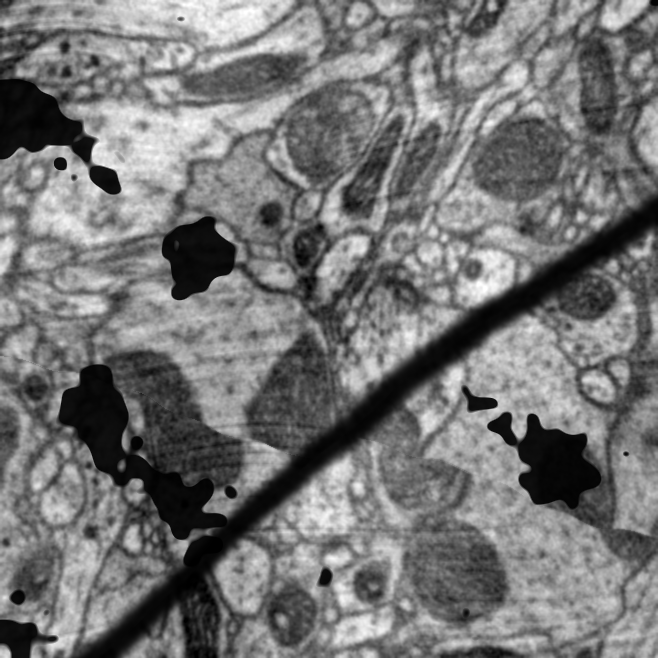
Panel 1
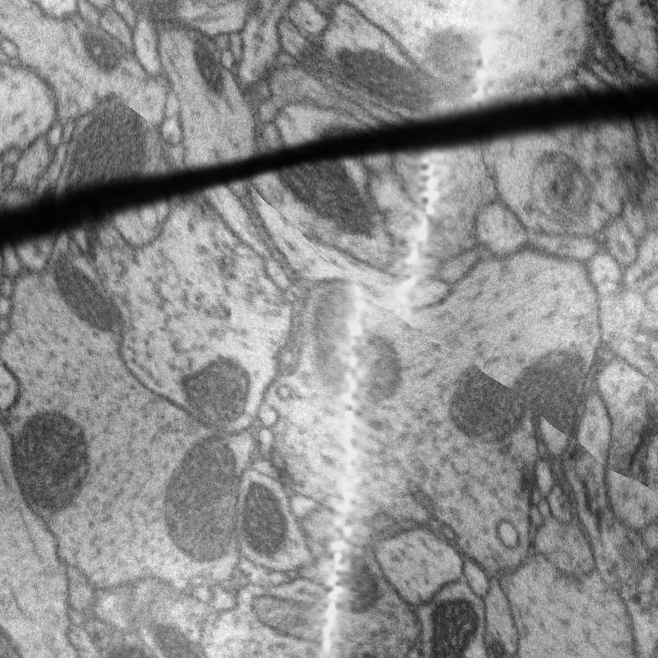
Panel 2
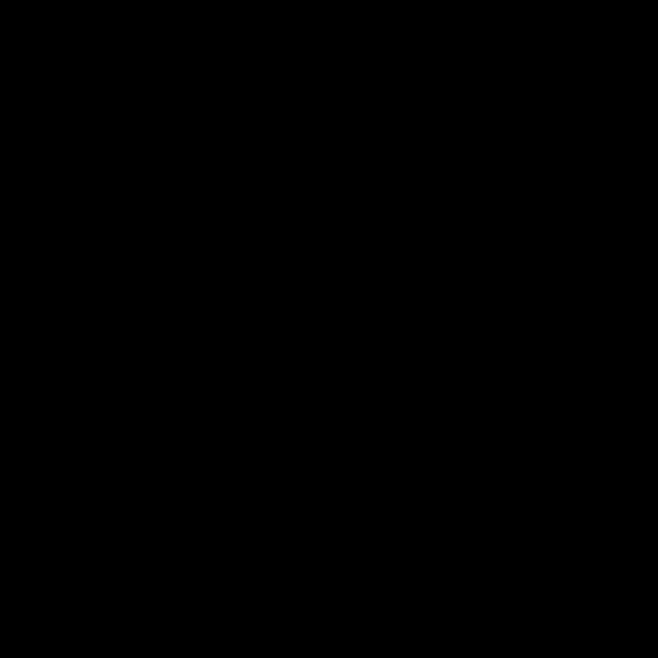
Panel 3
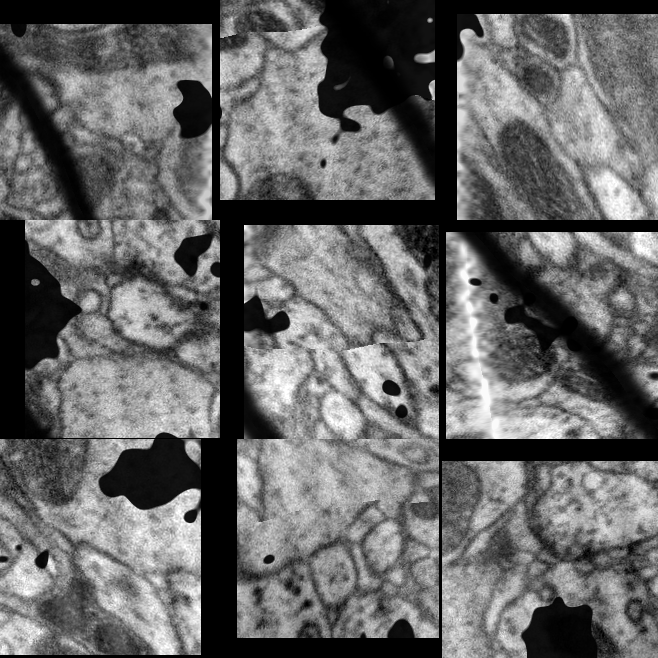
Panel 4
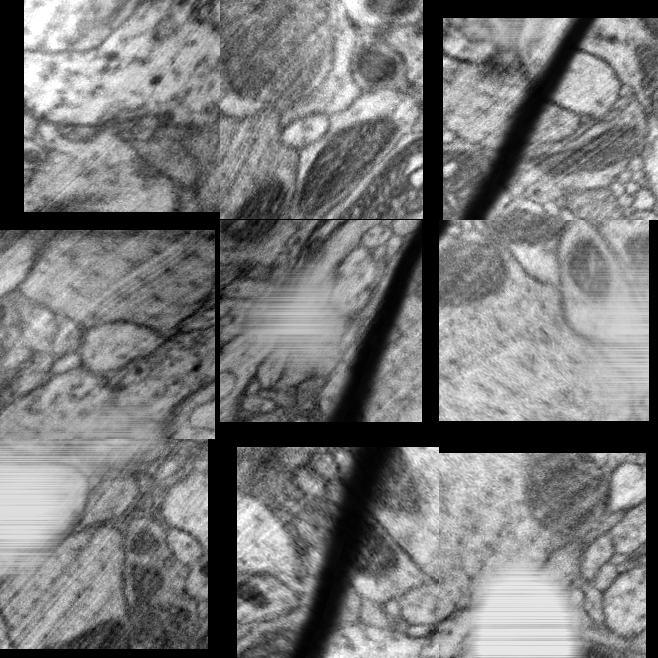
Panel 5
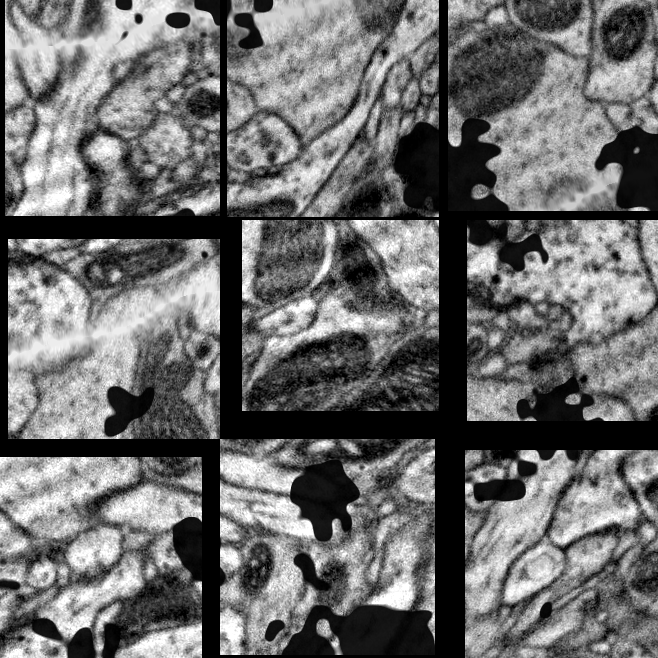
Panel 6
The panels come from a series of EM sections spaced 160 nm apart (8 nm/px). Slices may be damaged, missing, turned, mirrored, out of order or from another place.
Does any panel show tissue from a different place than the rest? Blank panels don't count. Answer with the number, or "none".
none

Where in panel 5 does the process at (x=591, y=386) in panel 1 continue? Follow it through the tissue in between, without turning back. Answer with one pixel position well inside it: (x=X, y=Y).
(x=635, y=480)

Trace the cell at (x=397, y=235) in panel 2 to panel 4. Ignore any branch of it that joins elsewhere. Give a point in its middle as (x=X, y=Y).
(x=245, y=479)

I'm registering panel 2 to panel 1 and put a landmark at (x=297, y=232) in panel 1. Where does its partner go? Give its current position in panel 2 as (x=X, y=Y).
(x=398, y=224)

